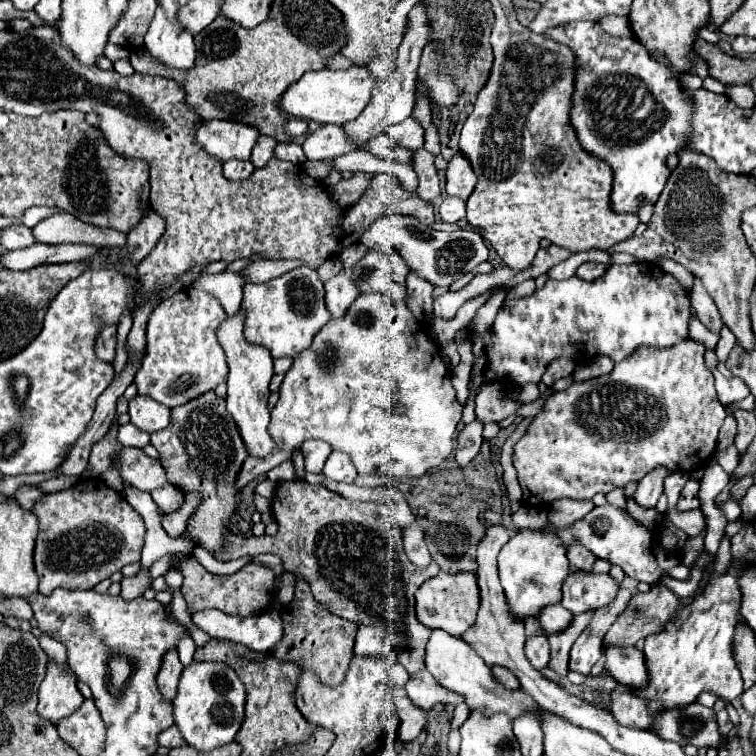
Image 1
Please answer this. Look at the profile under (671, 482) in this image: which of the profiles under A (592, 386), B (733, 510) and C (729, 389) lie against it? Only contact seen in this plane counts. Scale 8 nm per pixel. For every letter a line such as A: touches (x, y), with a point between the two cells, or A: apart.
A: touches (680, 470)
B: apart
C: apart

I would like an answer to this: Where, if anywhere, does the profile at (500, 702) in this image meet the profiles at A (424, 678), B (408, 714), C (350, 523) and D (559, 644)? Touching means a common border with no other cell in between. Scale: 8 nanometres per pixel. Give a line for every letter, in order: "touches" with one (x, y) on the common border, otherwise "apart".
A: touches (438, 681)
B: apart
C: touches (425, 650)
D: apart

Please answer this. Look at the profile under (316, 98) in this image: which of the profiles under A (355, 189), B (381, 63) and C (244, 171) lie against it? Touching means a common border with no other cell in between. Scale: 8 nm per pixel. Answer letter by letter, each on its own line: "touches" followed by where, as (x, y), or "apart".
A: apart
B: touches (370, 73)
C: apart

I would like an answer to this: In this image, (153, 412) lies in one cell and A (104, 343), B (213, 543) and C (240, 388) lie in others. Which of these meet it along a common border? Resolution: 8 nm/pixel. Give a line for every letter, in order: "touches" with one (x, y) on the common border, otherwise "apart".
A: apart
B: touches (166, 425)
C: apart

